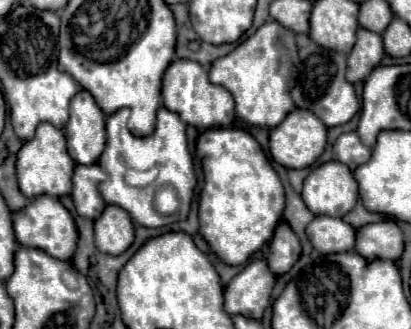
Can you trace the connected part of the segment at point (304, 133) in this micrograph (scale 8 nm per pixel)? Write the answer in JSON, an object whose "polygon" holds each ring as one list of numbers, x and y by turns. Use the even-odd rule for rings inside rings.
{"polygon":[[292,110,284,122,270,130,270,154,284,168,306,168,316,162,326,146,326,126,310,110]]}

